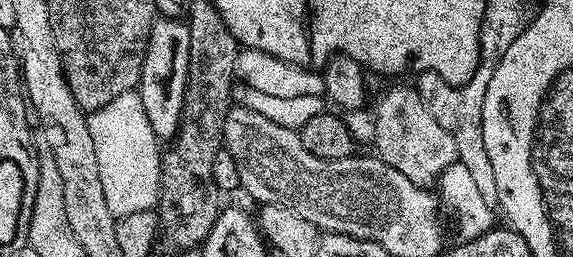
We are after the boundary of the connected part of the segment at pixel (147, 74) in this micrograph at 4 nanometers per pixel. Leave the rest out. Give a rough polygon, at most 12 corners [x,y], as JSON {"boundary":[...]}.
{"boundary":[[158,17],[140,74],[144,121],[176,138],[190,69],[190,29]]}

